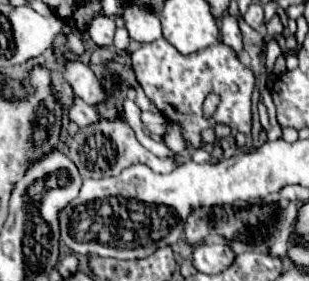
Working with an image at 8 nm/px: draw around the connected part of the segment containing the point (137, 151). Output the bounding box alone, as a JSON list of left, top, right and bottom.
[70,117,176,179]

